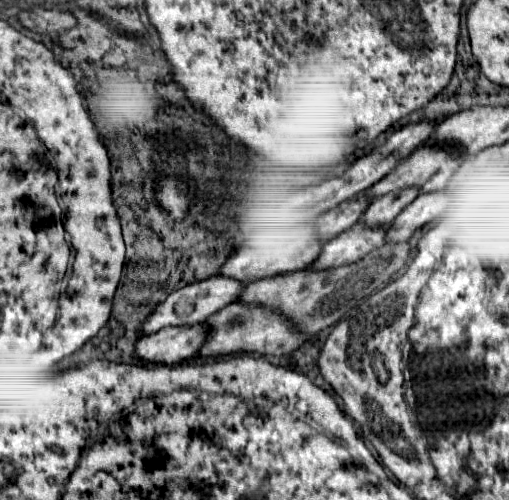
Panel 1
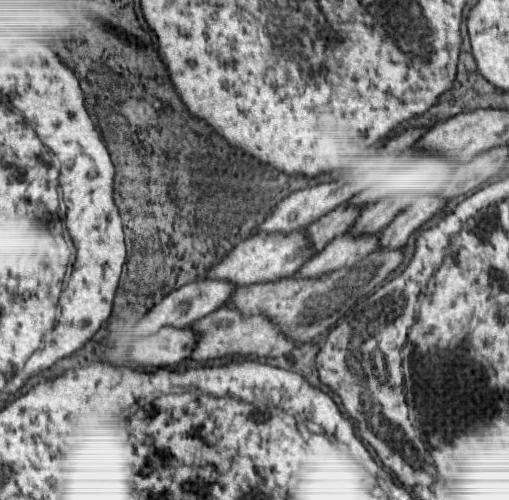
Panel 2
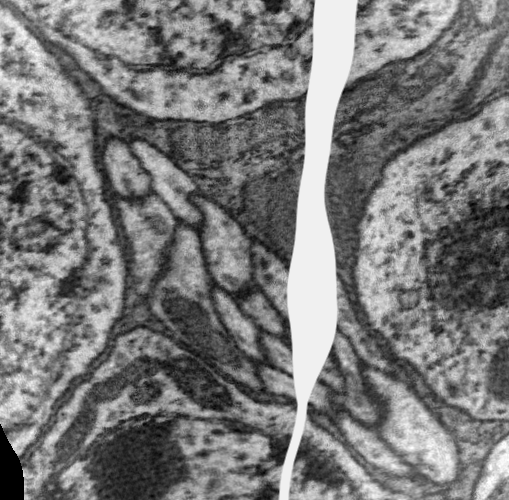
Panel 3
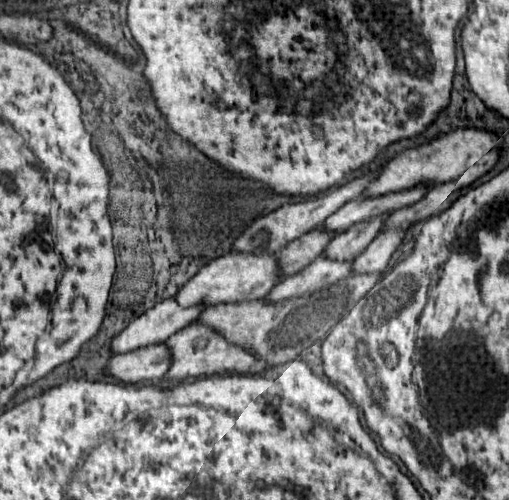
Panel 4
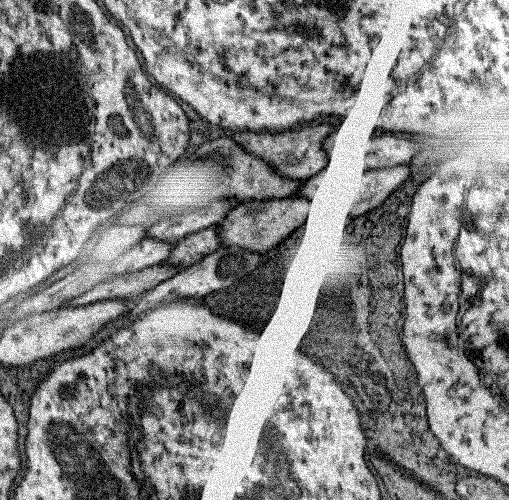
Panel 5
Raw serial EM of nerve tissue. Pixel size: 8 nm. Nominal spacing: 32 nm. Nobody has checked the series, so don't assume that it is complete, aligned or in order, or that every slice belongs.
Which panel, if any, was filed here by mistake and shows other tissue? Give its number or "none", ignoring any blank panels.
none

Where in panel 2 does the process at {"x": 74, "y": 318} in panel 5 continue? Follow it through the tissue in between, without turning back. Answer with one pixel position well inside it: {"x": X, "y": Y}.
{"x": 459, "y": 139}

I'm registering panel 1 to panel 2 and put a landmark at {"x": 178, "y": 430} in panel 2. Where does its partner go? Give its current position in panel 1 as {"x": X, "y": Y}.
{"x": 178, "y": 430}

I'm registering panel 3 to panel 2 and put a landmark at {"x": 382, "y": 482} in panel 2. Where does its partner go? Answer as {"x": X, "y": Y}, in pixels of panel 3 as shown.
{"x": 39, "y": 416}

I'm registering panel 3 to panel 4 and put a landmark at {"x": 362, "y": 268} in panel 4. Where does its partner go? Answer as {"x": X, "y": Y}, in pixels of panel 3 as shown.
{"x": 253, "y": 365}

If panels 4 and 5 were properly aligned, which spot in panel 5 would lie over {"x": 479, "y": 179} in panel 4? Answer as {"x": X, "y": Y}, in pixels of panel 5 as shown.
{"x": 20, "y": 298}

